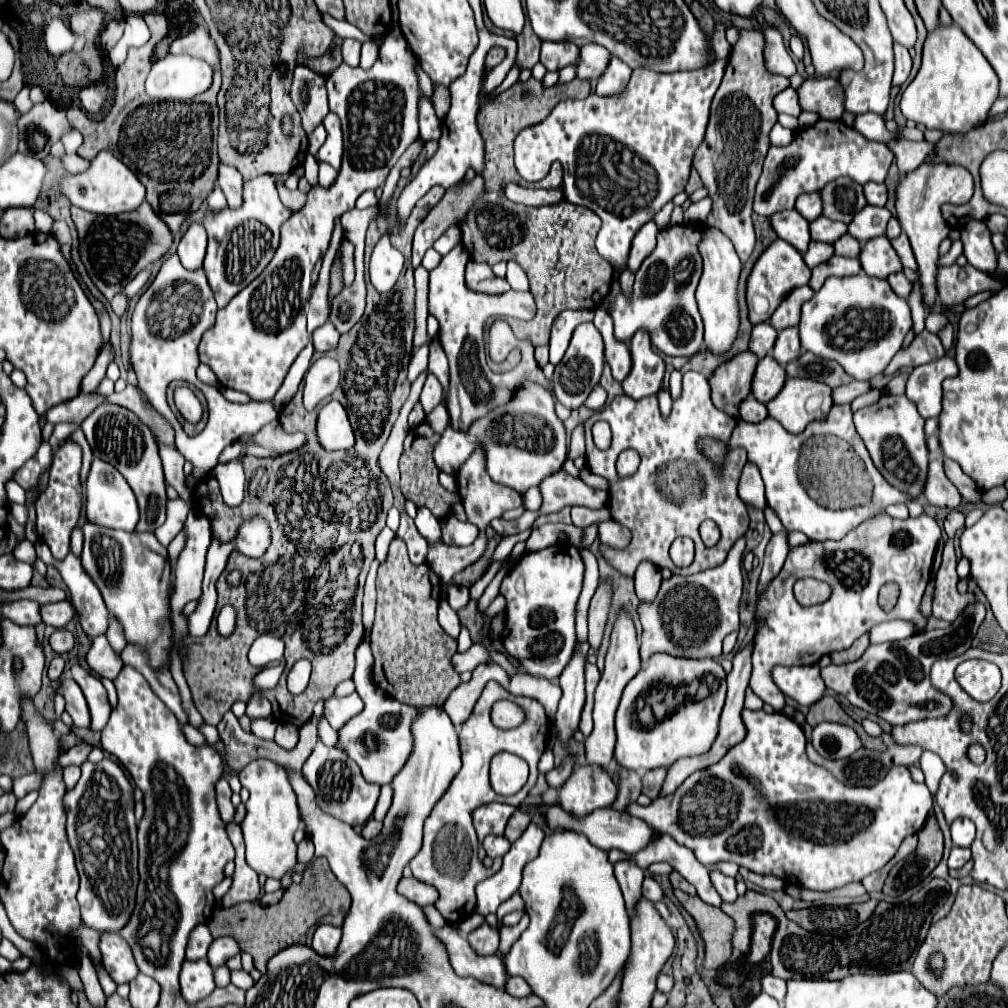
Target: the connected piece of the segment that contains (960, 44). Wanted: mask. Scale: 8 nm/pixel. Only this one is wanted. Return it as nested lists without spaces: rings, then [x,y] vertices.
[[[953,22],[949,26],[939,24],[935,32],[927,34],[927,40],[923,46],[921,68],[915,80],[901,94],[899,108],[907,120],[915,120],[917,124],[923,124],[929,130],[937,128],[937,130],[953,134],[953,132],[967,132],[975,126],[981,126],[987,120],[987,112],[991,104],[997,100],[997,96],[999,96],[999,78],[995,70],[985,60],[985,56],[979,52],[979,48],[975,48],[971,38],[967,38],[967,34]]]

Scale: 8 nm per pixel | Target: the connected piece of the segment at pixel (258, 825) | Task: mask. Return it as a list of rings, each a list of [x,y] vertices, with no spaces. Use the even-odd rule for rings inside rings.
[[[251,762],[239,772],[239,780],[251,794],[247,800],[247,816],[241,822],[247,846],[247,864],[267,878],[283,878],[297,866],[297,844],[293,834],[299,828],[301,814],[295,790],[291,788],[289,778],[251,778]]]

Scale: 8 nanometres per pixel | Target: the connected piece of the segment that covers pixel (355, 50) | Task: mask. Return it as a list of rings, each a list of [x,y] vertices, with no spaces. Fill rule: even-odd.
[[[345,40],[343,42],[343,62],[349,66],[359,66],[359,54],[361,54],[361,42],[359,40]]]

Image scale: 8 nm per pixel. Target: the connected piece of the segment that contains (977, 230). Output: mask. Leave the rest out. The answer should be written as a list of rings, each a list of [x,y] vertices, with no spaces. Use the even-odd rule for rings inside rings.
[[[971,220],[961,230],[961,240],[963,240],[963,254],[967,256],[969,264],[981,272],[993,274],[997,266],[997,254],[993,250],[991,232],[987,230],[985,222]]]

